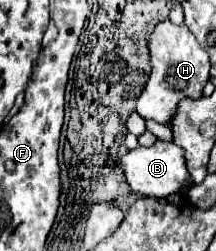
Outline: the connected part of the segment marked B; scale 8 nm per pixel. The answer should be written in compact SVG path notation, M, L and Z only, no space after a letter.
M155 141L151 147L137 147L133 151L127 151L121 157L121 167L123 167L123 175L127 185L143 195L143 197L151 197L151 199L161 199L167 197L171 193L177 193L181 189L183 183L189 183L189 173L185 169L185 159L183 159L183 149L167 143L167 141Z

